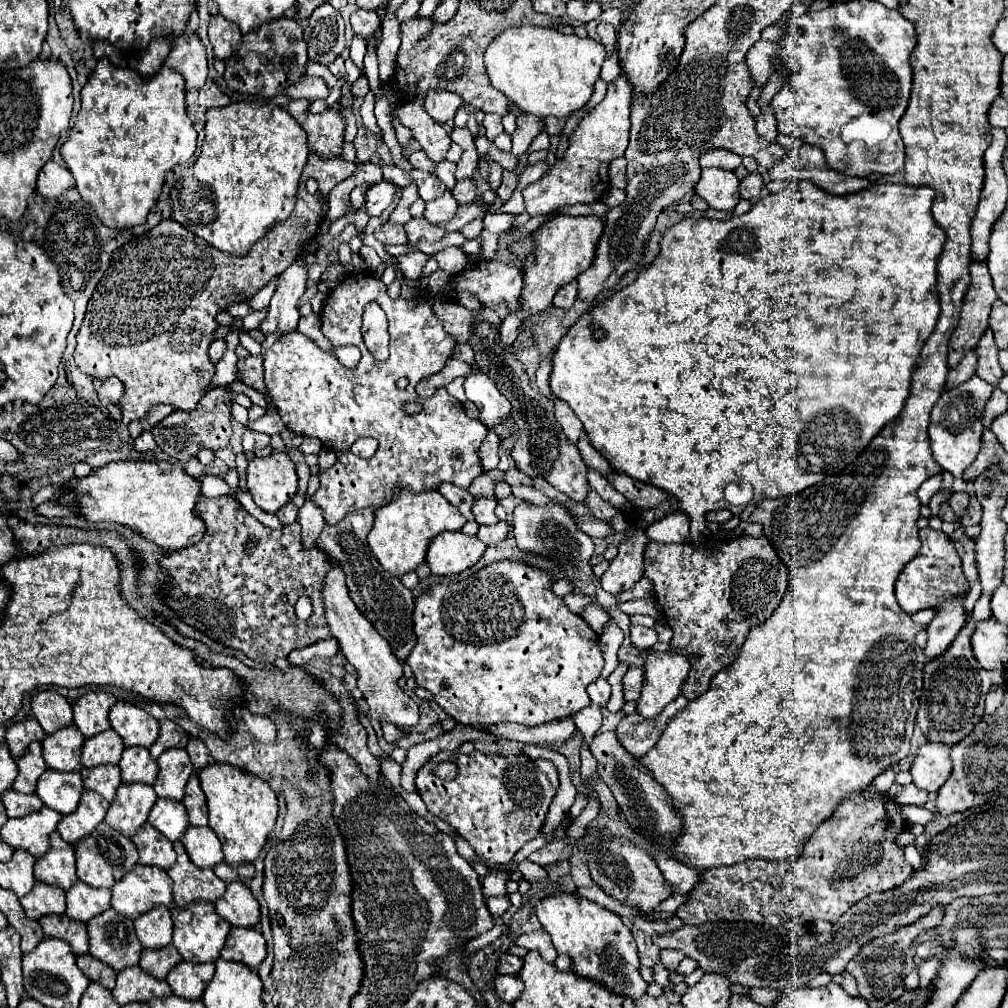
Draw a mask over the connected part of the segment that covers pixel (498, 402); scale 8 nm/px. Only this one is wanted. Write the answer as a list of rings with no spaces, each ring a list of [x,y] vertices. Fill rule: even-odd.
[[[473,371],[473,373],[465,375],[465,397],[477,405],[477,409],[479,409],[479,421],[485,423],[487,427],[491,427],[491,425],[495,425],[499,421],[503,421],[507,427],[513,427],[513,421],[509,419],[509,415],[511,415],[511,403],[499,393],[499,389],[495,387],[495,381],[491,377],[487,377],[485,373]]]

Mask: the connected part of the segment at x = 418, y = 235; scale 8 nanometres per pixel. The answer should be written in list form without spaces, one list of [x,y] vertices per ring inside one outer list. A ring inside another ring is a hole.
[[[423,217],[407,221],[405,223],[405,233],[407,233],[407,239],[411,243],[417,243],[421,239],[425,239],[425,241],[441,241],[447,235],[445,229],[429,223],[429,221],[425,221]]]

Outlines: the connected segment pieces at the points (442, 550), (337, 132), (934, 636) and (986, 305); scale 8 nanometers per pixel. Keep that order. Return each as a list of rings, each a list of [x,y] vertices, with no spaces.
[[[461,531],[439,533],[427,549],[427,565],[435,575],[455,575],[473,567],[485,551],[475,535],[465,535]]]
[[[338,100],[319,115],[309,113],[301,125],[307,133],[311,151],[321,155],[321,159],[339,157],[343,153],[345,118],[337,112],[341,108],[342,104]]]
[[[959,597],[959,599],[947,599],[939,605],[937,617],[927,627],[927,635],[929,635],[925,647],[927,659],[933,659],[937,653],[945,653],[945,649],[955,641],[957,633],[965,623],[963,601],[965,597]]]
[[[971,263],[971,285],[963,297],[961,317],[949,341],[949,369],[965,357],[965,353],[973,351],[981,333],[987,329],[991,303],[997,299],[993,281],[987,271],[987,263]]]

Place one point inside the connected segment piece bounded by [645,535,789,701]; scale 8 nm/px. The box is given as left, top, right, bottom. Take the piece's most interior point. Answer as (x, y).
(712, 594)

